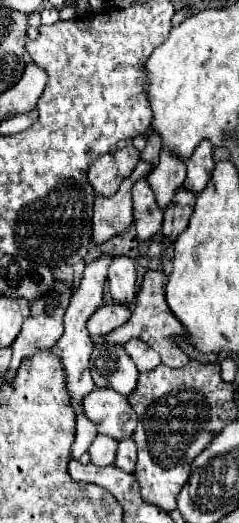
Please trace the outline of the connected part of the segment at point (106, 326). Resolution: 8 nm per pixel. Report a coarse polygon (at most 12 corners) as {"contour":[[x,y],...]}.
{"contour":[[124,304],[100,306],[88,320],[92,338],[100,338],[126,324]]}

